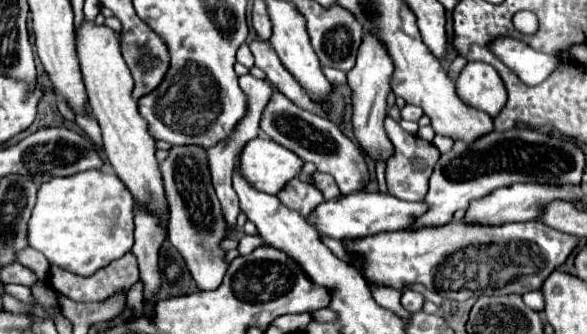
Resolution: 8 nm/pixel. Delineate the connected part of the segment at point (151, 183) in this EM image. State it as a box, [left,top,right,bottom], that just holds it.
[76,19,168,225]

